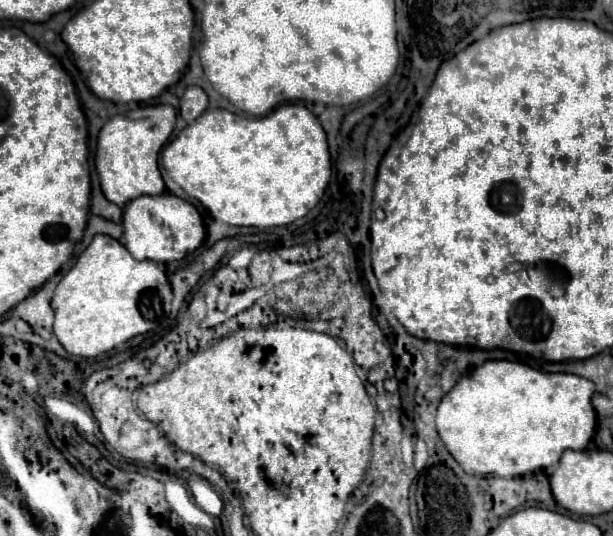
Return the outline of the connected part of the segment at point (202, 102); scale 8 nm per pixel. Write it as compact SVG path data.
M190 86L186 88L182 100L180 100L180 114L186 122L194 122L204 114L208 108L208 96L200 86Z

